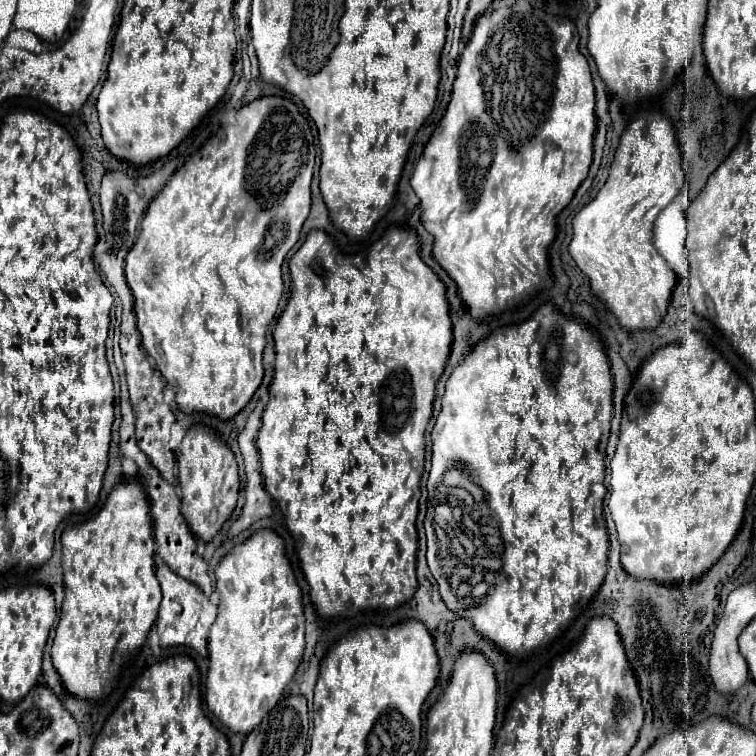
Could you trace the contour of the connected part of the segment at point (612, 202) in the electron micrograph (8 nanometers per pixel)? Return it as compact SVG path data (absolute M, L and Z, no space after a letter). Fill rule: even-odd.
M640 109L620 137L620 145L616 149L614 161L610 165L610 175L604 187L598 191L594 201L588 203L574 217L572 223L574 235L568 247L572 259L588 275L592 291L606 303L610 311L614 311L620 325L630 331L654 329L662 321L672 297L672 289L676 285L676 273L668 267L666 259L656 251L652 243L652 225L658 213L666 205L670 205L684 187L686 171L682 163L682 149L672 121L660 109Z

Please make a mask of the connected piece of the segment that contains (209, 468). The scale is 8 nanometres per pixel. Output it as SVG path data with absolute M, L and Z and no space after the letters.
M194 425L186 431L180 447L176 449L178 461L178 485L182 491L182 513L194 535L202 541L210 541L224 521L232 515L238 501L238 463L230 447L222 437L206 425Z

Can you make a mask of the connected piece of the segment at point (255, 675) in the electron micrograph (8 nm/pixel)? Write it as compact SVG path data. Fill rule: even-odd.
M258 529L244 543L236 545L216 567L216 587L220 591L218 617L208 637L208 679L206 703L214 717L234 733L250 733L280 701L286 685L294 677L304 655L304 607L302 591L294 579L284 541L272 529Z

